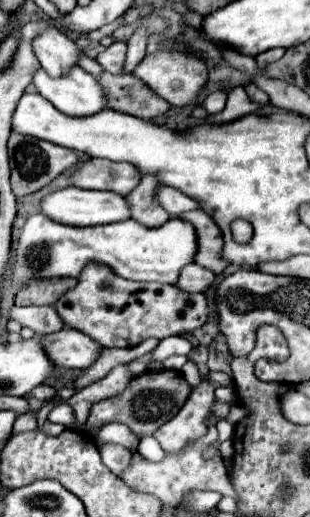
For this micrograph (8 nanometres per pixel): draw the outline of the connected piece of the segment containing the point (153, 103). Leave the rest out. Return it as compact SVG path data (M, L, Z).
M104 72L100 76L100 84L108 94L108 106L118 112L152 120L170 110L170 104L162 96L154 94L140 78L134 78L132 74L112 76Z

